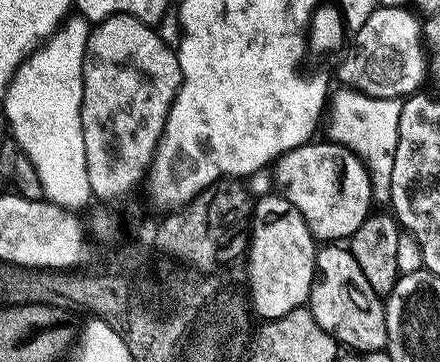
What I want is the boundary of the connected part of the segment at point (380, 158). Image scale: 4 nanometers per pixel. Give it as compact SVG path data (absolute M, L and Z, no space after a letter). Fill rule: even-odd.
M342 87L334 90L329 99L326 136L361 158L369 174L374 200L381 203L388 202L390 197L391 168L398 148L399 115L403 103L402 99L375 98Z

